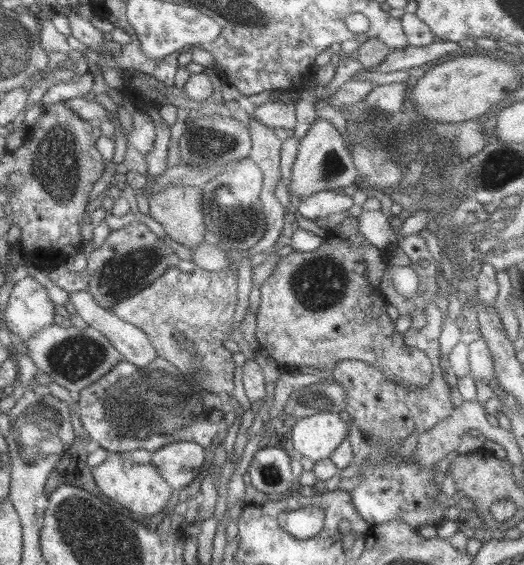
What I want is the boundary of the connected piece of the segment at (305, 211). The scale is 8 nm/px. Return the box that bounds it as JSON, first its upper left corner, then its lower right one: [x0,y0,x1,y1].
[297,191,352,222]

